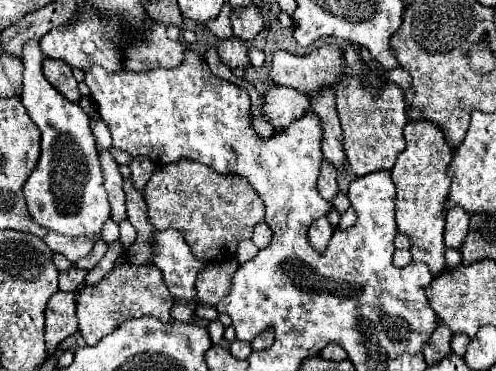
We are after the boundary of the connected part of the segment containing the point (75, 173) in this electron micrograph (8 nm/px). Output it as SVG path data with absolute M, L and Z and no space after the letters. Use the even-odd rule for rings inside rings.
M38 41L24 45L24 89L22 103L30 119L42 133L40 159L28 181L24 183L24 197L30 217L44 229L70 237L98 237L104 223L110 219L108 193L98 161L96 139L88 115L78 103L64 99L42 75L42 51Z

